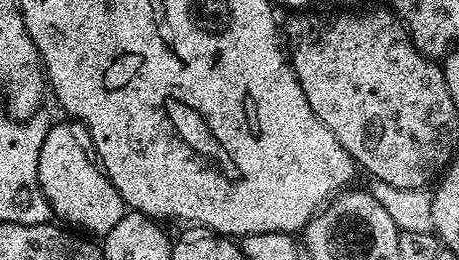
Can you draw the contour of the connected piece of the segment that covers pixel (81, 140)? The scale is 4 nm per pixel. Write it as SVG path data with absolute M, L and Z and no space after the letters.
M64 118L61 124L49 127L42 154L38 154L38 182L46 202L50 202L53 217L81 233L103 238L122 222L126 211L124 199L99 165L88 127L78 120Z

